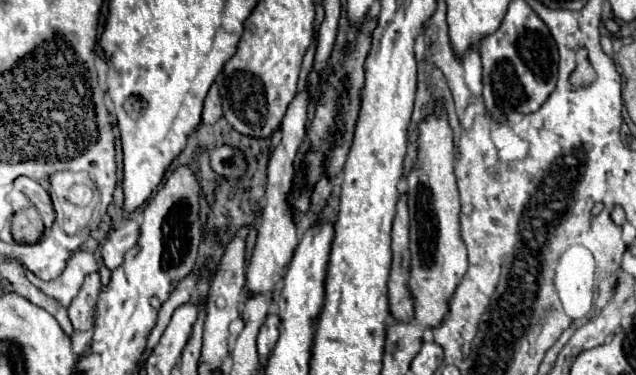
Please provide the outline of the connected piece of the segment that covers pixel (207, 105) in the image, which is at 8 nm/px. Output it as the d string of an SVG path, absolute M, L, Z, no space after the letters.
M212 85L208 91L208 97L204 101L204 111L202 111L202 123L212 125L222 117L222 105L220 105L220 95L218 95L218 85Z

